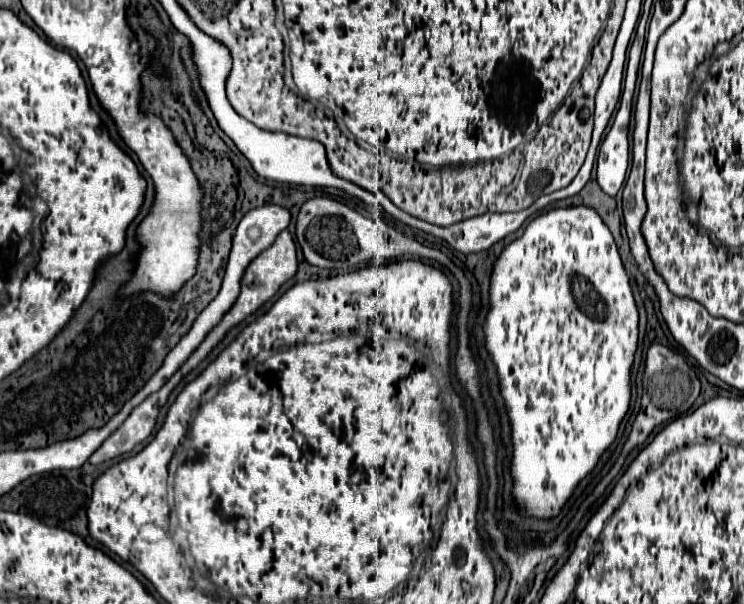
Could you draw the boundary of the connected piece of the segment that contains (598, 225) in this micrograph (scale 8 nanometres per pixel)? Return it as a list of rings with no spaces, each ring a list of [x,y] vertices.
[[[587,206],[557,208],[557,210],[551,210],[551,212],[535,218],[533,222],[529,222],[523,236],[513,240],[509,246],[505,246],[505,250],[497,258],[497,262],[493,266],[493,276],[491,276],[491,310],[487,314],[485,338],[487,338],[487,350],[493,356],[493,362],[497,364],[497,372],[501,378],[501,392],[507,402],[511,428],[513,428],[513,462],[511,462],[511,474],[515,480],[513,496],[525,508],[525,512],[529,516],[539,516],[539,518],[557,516],[561,506],[573,494],[577,482],[581,478],[585,478],[595,468],[603,450],[615,440],[619,422],[627,414],[629,400],[631,400],[629,372],[631,372],[633,354],[637,348],[637,322],[639,322],[637,306],[635,306],[635,300],[631,294],[627,272],[625,272],[621,256],[617,252],[615,240],[613,240],[609,228],[603,224],[603,220],[599,218],[599,214],[593,208],[587,208]]]

